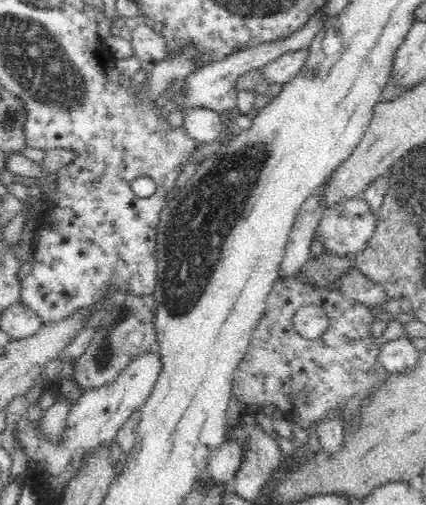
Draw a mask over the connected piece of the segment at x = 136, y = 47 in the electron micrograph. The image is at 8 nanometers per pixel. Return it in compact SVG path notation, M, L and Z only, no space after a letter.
M140 21L139 26L132 30L130 42L134 55L145 66L159 62L168 55L165 37L143 21Z

